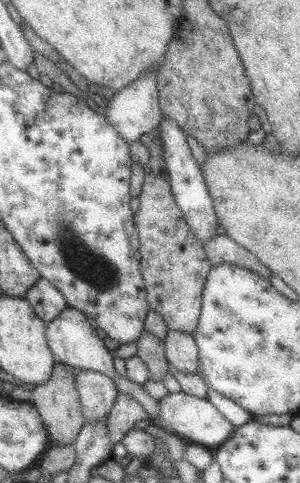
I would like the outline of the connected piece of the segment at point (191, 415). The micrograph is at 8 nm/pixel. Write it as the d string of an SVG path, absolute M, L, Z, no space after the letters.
M183 391L167 393L157 400L157 426L173 432L193 444L213 447L220 445L231 436L235 427L207 401L207 398L197 398L196 396L184 393Z

